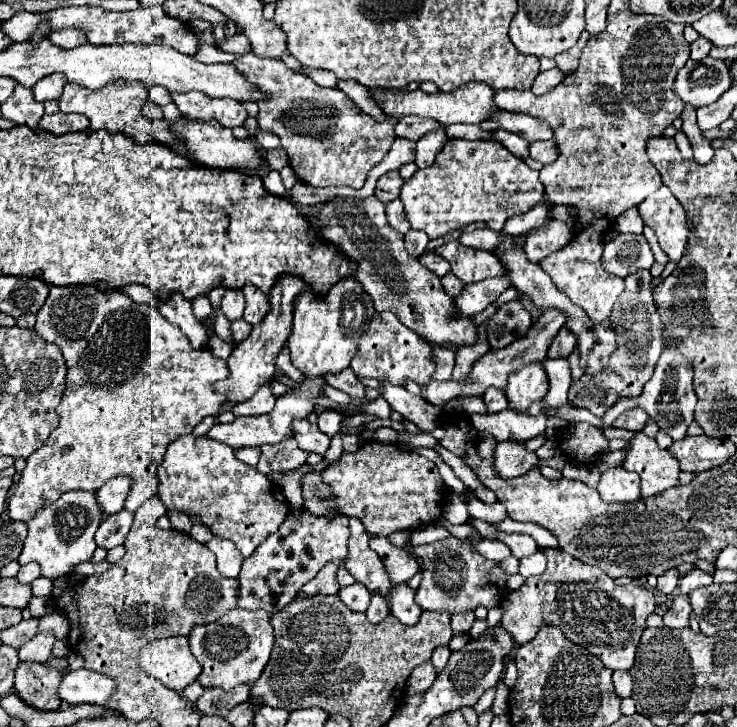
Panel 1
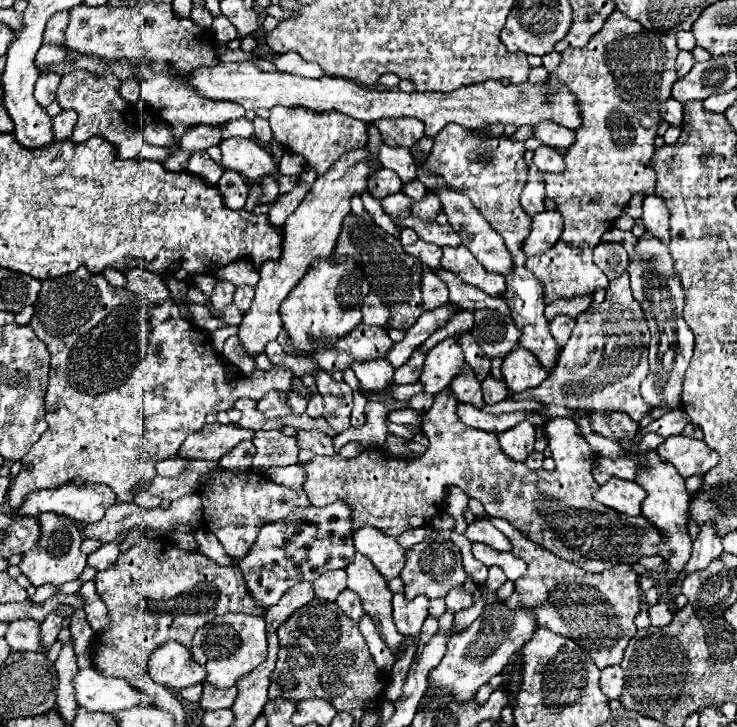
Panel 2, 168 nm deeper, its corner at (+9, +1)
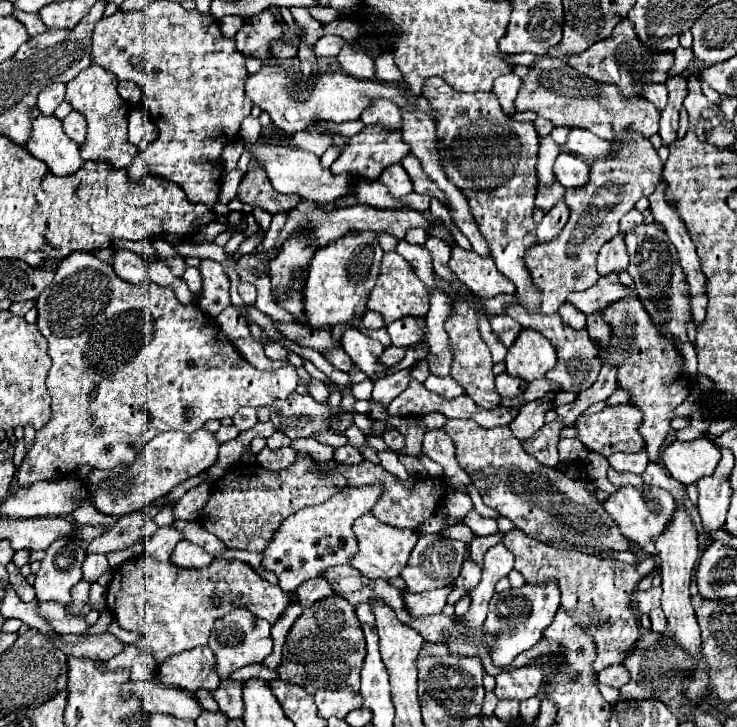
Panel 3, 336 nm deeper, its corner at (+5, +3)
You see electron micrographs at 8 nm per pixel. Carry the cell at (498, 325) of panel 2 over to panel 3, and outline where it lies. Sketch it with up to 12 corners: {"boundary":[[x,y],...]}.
{"boundary":[[491,317],[491,329],[511,347],[521,325],[511,317]]}

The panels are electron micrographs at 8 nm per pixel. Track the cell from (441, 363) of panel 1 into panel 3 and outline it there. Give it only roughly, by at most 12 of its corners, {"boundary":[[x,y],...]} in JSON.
{"boundary":[[393,371],[375,381],[373,401],[383,407],[409,385],[409,371]]}

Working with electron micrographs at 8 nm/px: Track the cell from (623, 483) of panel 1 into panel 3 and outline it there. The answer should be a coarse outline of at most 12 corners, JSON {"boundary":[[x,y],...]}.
{"boundary":[[625,485],[605,509],[625,539],[655,557],[675,499]]}

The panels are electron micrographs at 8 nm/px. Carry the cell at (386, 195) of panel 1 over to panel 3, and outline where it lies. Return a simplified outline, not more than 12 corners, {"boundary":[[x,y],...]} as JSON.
{"boundary":[[391,165],[379,181],[393,197],[413,191],[411,179],[401,165]]}

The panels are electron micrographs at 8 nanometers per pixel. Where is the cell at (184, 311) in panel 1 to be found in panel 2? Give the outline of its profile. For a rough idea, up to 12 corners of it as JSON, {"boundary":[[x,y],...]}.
{"boundary":[[125,271],[127,287],[151,303],[171,299],[161,275]]}

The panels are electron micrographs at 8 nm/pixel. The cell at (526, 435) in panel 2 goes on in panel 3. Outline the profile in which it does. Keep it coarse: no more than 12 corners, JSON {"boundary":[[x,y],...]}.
{"boundary":[[555,393],[543,403],[527,403],[511,421],[519,441],[545,425],[545,413],[553,409]]}

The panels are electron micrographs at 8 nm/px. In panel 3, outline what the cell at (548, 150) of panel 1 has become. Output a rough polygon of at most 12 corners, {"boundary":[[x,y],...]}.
{"boundary":[[559,153],[555,177],[565,189],[589,181],[589,165],[571,153]]}

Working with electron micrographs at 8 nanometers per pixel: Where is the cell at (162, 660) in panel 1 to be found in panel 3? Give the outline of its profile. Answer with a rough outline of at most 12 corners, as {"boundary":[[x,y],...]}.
{"boundary":[[207,645],[159,665],[163,685],[215,691],[221,677]]}

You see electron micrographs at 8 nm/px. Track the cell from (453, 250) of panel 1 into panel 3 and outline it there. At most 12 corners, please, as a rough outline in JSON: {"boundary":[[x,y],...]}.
{"boundary":[[455,247],[449,269],[471,293],[515,293],[493,257]]}

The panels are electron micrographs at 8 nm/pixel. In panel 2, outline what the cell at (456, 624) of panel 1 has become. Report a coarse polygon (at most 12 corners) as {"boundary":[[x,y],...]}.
{"boundary":[[455,589],[445,597],[447,611],[457,613],[473,605],[465,589]]}

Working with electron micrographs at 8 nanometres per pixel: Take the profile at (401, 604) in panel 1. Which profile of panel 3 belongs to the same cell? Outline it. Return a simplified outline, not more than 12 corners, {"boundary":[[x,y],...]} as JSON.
{"boundary":[[451,587],[405,593],[413,617],[441,613]]}

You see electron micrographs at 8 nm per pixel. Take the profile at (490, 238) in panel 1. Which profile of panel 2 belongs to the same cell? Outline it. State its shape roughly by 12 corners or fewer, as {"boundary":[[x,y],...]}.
{"boundary":[[407,217],[399,227],[411,227],[419,239],[439,247],[459,247],[459,233],[449,225],[415,223]]}

